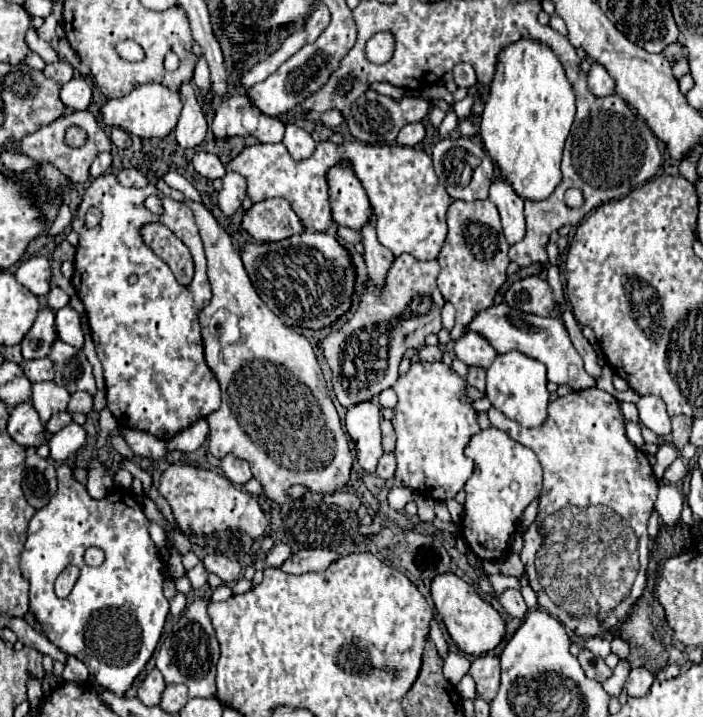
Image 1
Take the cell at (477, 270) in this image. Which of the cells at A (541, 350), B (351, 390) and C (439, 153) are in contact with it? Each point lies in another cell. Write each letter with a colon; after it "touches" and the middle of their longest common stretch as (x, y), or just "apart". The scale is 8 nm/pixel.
A: touches (476, 314)
B: touches (436, 281)
C: touches (470, 201)

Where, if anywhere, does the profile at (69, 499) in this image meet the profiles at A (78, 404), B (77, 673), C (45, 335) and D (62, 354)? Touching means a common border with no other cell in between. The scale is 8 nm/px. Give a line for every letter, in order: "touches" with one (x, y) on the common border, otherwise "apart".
A: apart
B: touches (83, 663)
C: apart
D: apart

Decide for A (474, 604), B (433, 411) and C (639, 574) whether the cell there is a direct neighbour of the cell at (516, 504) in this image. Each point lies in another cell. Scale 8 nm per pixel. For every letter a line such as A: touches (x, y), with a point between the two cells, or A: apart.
A: apart
B: touches (469, 457)
C: touches (525, 447)

